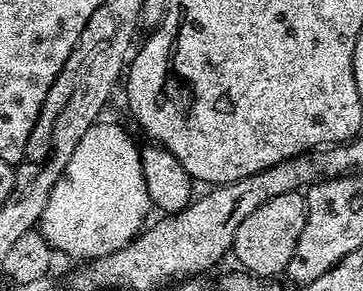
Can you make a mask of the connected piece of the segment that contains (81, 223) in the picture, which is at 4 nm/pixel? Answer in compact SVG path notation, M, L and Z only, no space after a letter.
M105 123L92 124L87 130L87 134L83 134L83 138L79 138L79 146L75 146L75 154L71 154L71 162L67 162L65 172L59 178L59 182L55 182L55 190L51 190L51 198L47 198L47 210L43 210L39 230L45 235L47 242L54 250L61 251L62 248L65 252L93 252L89 254L111 252L114 248L121 248L124 244L131 243L133 237L142 231L143 225L146 223L146 221L144 222L145 215L151 212L149 195L147 194L147 182L143 182L143 166L141 165L141 148L139 144L136 144L119 125Z

